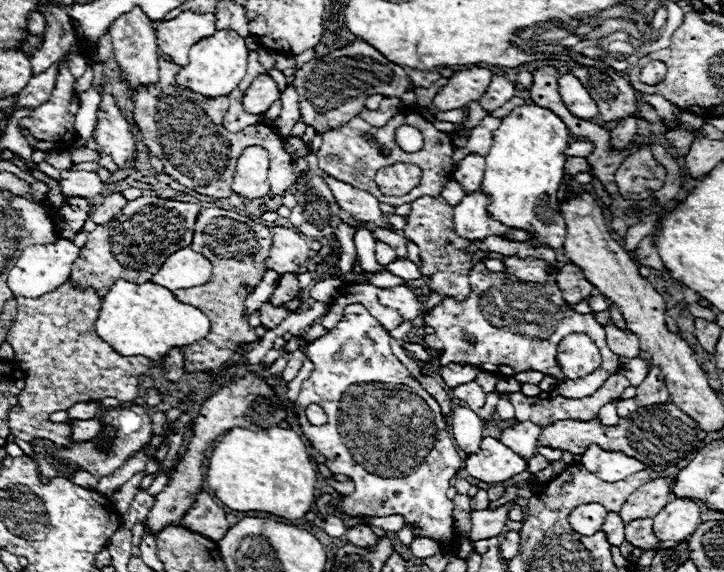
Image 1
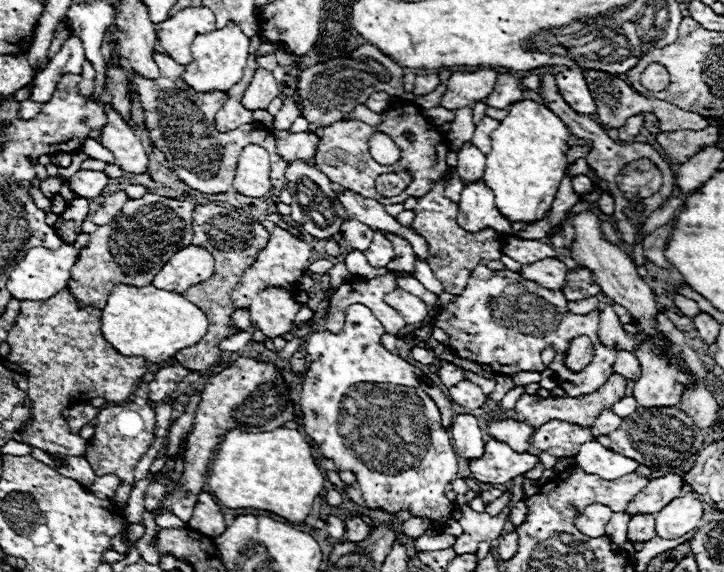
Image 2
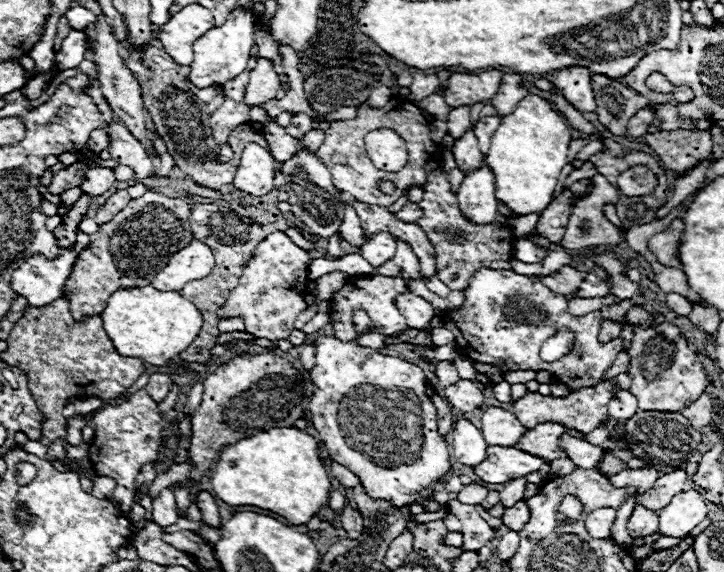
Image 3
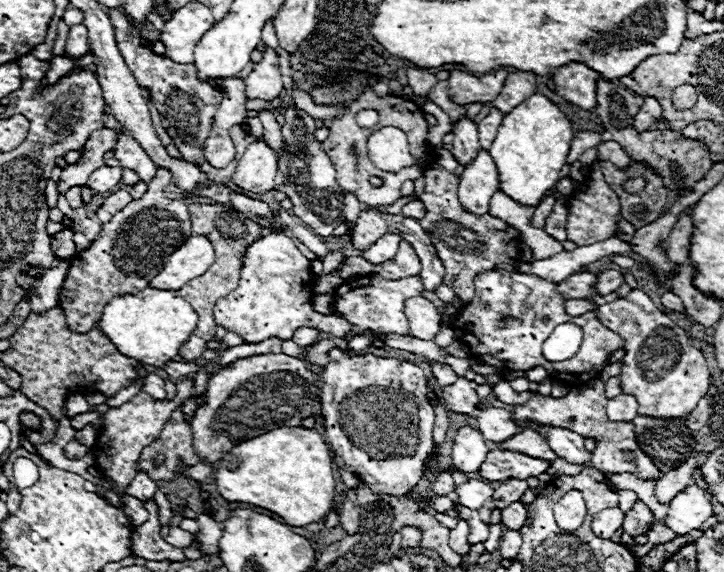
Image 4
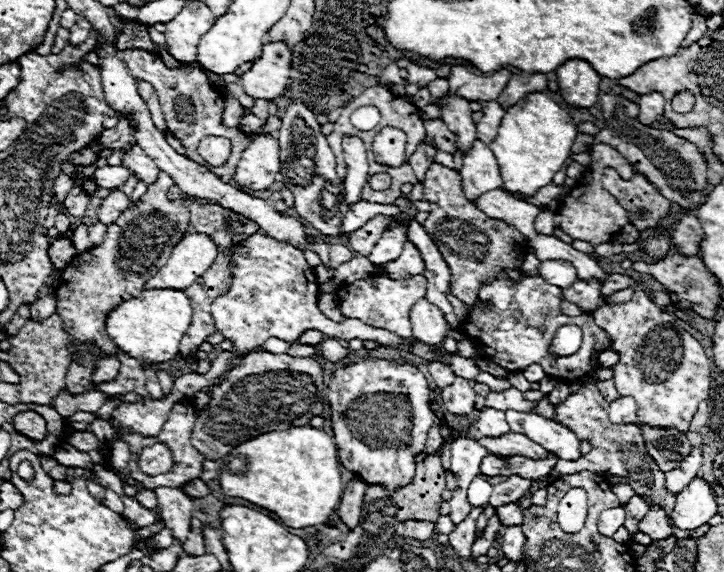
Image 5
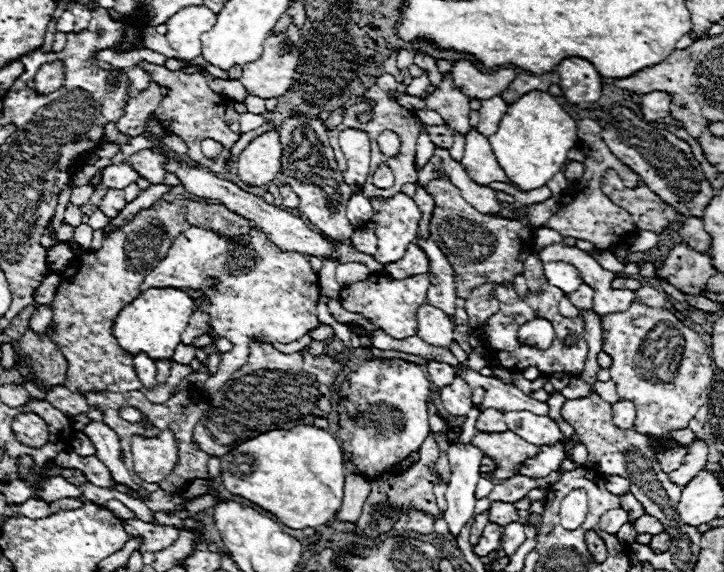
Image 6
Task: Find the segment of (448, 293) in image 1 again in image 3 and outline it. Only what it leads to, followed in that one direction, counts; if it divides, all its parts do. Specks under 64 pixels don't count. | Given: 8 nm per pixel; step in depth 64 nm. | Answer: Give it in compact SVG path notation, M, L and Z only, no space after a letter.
M442 168L428 174L428 180L424 184L424 198L418 204L422 208L422 218L416 220L416 224L428 234L428 240L432 246L436 246L436 262L440 262L440 274L438 278L450 288L450 290L466 290L468 280L472 274L482 268L490 266L494 260L508 260L512 258L512 244L516 236L510 228L502 228L498 224L488 226L474 226L468 220L464 220L458 200L450 190L450 184L446 180L446 172Z

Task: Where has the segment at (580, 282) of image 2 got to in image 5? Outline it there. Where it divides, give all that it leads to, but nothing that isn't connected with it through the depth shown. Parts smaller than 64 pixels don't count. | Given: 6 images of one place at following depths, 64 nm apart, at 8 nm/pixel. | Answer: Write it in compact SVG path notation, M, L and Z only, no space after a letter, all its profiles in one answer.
M610 272L608 278L602 284L602 294L614 294L614 292L624 290L628 286L636 286L636 282L632 278L628 278L628 276L618 274L618 272Z

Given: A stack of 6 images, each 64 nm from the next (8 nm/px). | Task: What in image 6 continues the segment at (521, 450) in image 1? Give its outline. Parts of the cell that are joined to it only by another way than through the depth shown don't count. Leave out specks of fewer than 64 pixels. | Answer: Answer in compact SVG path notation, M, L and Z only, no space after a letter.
M488 408L488 410L482 410L480 416L478 416L478 422L476 422L476 428L480 432L506 432L506 422L504 422L504 414L494 410L494 408Z

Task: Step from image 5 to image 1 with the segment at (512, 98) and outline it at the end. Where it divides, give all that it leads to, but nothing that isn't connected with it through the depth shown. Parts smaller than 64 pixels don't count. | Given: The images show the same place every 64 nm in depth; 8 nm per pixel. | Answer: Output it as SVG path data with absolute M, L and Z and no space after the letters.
M494 76L488 90L484 92L484 98L480 98L478 104L486 112L492 112L492 110L504 106L510 98L514 98L514 84L504 76Z

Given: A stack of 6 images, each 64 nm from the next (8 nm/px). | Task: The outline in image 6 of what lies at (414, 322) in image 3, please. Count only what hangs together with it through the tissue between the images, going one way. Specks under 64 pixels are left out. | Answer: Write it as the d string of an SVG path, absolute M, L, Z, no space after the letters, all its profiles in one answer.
M430 304L420 306L420 310L416 312L416 324L416 336L426 344L448 348L454 340L454 322L442 310L436 310Z

